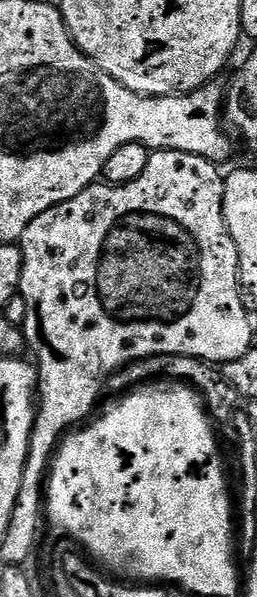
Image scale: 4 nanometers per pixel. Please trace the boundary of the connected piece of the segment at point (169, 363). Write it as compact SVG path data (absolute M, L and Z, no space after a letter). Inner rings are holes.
M180 354L153 356L152 358L143 358L139 362L131 362L129 365L122 366L121 369L116 370L107 379L105 386L106 389L130 392L136 388L142 388L148 384L157 382L177 382L194 388L199 397L203 399L210 417L216 423L230 423L240 409L241 399L238 392L233 388L233 384L229 384L229 380L223 378L222 373L212 363L203 362L199 358L181 356Z

